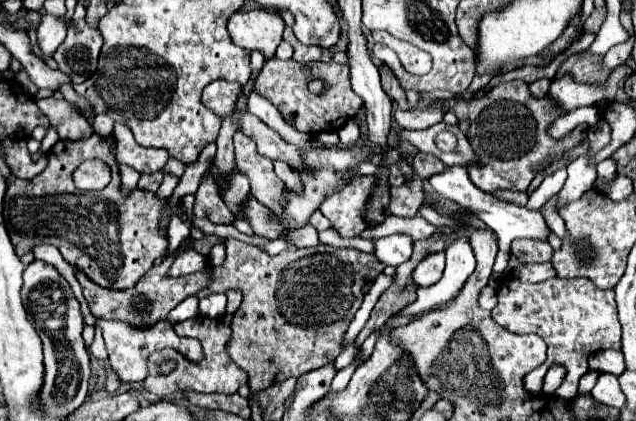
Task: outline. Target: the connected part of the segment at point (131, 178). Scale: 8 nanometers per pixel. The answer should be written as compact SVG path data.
M119 165L119 167L121 167L121 175L123 175L123 191L131 191L133 187L137 187L139 173L127 165Z

